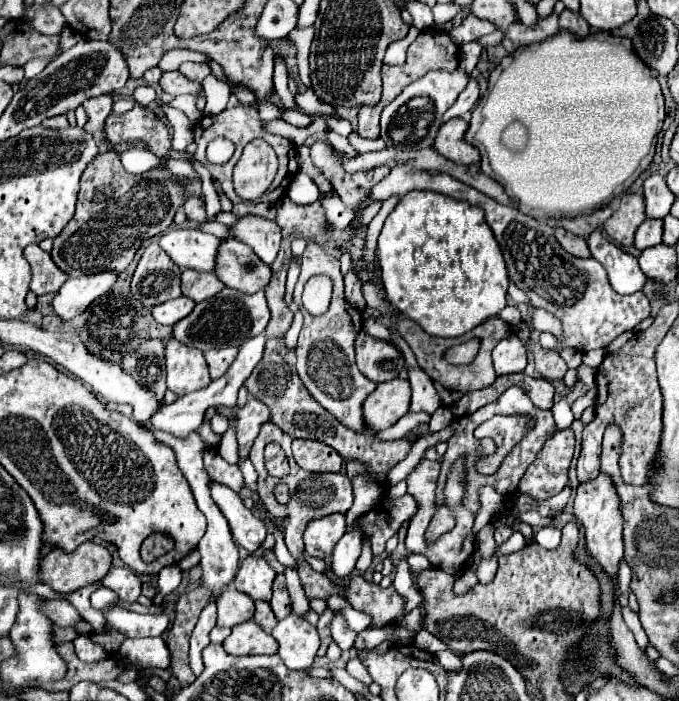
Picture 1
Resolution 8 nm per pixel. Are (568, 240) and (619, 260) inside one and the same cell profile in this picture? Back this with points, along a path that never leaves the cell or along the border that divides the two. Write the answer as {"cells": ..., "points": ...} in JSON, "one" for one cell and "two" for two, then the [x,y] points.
{"cells":"two","points":[[587,238],[588,246],[591,252],[591,257]]}

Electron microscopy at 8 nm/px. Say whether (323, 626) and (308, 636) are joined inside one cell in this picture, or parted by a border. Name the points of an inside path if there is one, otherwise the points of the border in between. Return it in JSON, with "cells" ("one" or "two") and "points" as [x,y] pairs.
{"cells":"two","points":[[315,626],[321,638],[321,646],[317,652],[317,657]]}

